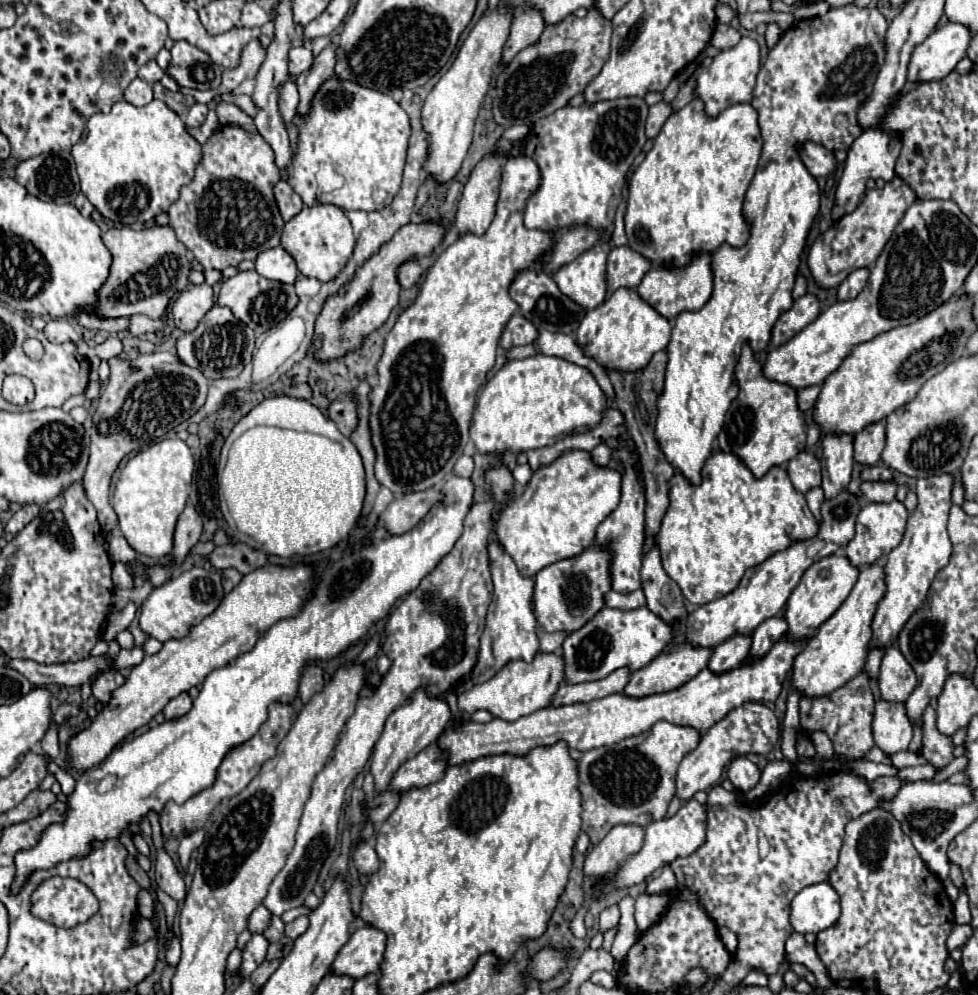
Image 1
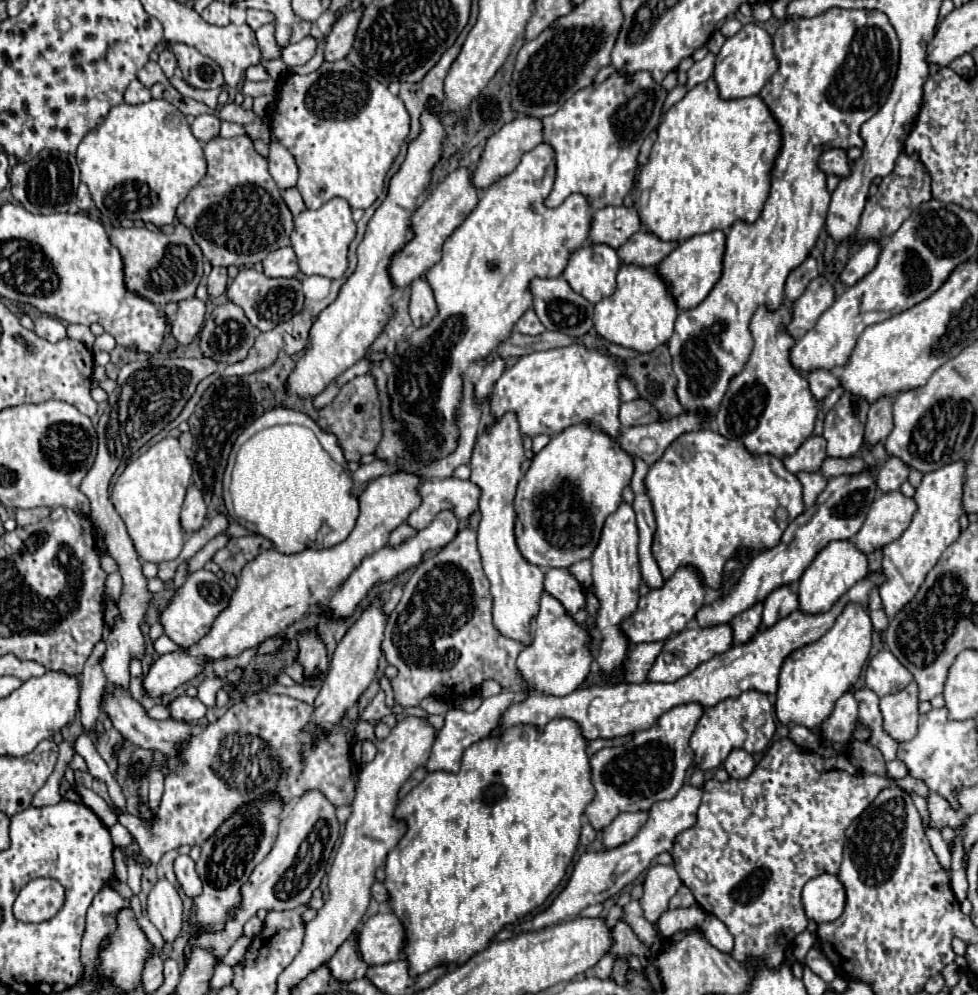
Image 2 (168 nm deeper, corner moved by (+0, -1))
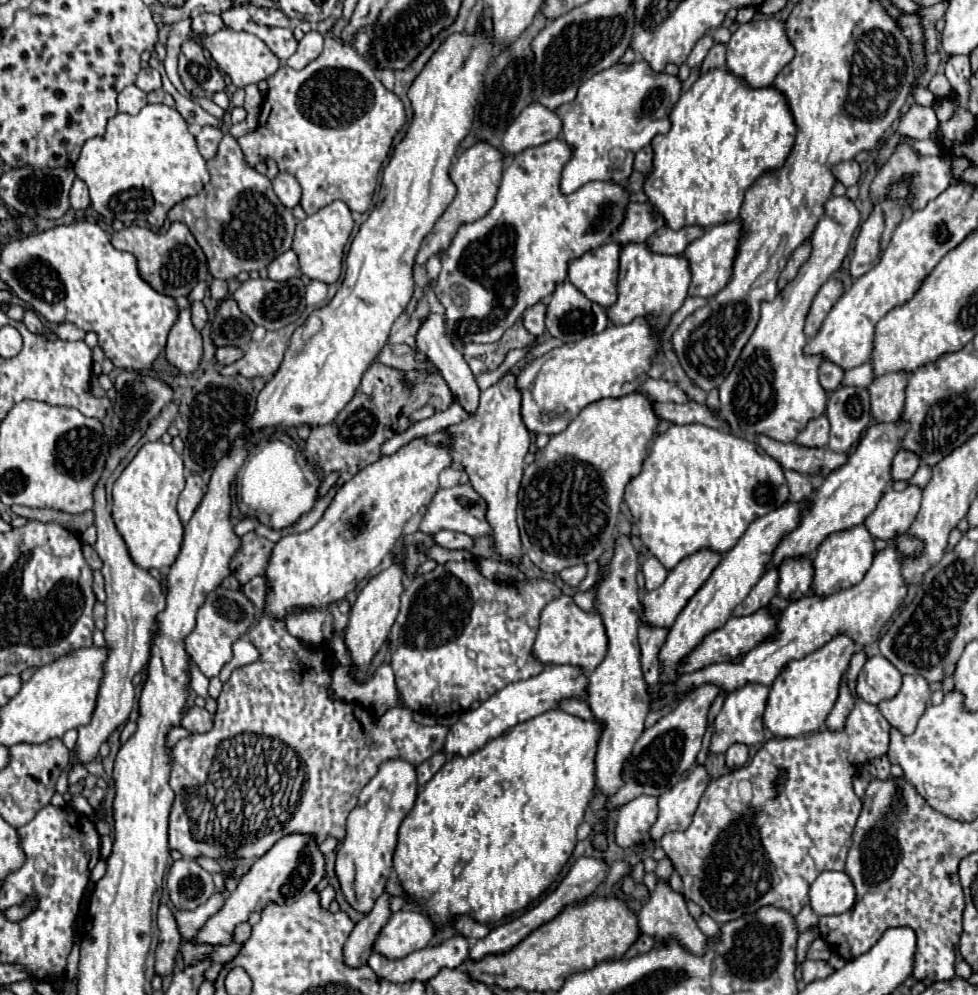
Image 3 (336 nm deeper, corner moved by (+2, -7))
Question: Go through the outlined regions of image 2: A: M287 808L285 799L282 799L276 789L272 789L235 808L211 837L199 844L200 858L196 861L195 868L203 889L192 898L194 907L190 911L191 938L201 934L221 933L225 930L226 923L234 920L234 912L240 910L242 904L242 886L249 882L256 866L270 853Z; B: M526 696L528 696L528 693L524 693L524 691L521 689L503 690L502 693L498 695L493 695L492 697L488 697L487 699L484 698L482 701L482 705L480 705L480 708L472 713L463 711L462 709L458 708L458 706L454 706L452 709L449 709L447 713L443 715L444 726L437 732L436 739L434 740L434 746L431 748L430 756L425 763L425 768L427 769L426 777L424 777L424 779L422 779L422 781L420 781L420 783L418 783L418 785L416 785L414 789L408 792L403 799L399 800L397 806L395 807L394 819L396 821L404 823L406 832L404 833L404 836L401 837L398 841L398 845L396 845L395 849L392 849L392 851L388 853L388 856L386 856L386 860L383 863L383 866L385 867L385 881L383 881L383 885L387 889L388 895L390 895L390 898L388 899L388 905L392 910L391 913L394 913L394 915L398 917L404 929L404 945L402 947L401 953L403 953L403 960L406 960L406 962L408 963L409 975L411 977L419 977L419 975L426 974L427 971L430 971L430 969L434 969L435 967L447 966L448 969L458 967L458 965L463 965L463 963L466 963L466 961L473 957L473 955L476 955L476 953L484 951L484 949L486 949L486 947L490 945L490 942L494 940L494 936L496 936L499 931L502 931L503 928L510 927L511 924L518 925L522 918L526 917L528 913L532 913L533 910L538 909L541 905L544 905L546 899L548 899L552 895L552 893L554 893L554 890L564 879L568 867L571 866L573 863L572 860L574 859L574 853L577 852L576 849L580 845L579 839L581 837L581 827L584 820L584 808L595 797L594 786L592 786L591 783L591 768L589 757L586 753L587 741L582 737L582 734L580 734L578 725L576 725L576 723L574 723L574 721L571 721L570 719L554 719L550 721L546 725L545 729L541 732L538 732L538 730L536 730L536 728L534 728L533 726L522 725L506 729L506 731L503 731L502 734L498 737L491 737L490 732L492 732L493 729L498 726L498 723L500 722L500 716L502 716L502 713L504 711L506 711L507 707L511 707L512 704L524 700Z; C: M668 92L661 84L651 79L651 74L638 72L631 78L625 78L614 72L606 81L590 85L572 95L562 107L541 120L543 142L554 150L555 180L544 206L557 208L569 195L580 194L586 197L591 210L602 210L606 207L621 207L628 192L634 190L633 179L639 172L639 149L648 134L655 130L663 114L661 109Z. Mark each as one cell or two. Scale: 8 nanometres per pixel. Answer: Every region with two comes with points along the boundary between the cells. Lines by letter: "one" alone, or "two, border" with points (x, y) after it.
A: one
B: two, border (489, 736), (487, 735), (474, 742), (461, 755), (456, 772), (436, 770), (427, 773)
C: one

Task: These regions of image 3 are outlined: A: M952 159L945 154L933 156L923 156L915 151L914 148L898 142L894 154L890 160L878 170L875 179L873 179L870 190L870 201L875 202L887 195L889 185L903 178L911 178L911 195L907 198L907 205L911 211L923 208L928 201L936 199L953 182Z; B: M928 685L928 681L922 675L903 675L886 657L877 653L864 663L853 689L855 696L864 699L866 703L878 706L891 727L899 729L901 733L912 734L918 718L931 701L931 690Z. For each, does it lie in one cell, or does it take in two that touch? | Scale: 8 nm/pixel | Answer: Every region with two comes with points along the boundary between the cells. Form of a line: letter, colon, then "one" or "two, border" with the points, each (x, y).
A: one
B: two, border (903, 675), (897, 693), (886, 700), (882, 700), (877, 705)

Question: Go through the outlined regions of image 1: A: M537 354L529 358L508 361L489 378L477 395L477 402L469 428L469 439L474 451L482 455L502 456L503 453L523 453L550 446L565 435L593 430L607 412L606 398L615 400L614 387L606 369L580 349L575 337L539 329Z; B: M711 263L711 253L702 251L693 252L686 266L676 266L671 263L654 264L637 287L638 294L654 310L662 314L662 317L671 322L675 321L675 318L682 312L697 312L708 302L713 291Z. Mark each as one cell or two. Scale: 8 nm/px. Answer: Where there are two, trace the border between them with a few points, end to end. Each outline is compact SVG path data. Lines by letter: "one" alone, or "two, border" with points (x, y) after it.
A: two, border (537, 351), (549, 355), (557, 355), (584, 366), (596, 379), (599, 387), (607, 397)
B: one

